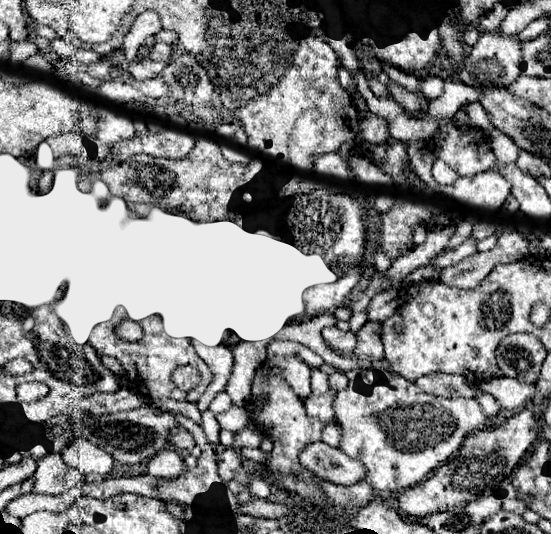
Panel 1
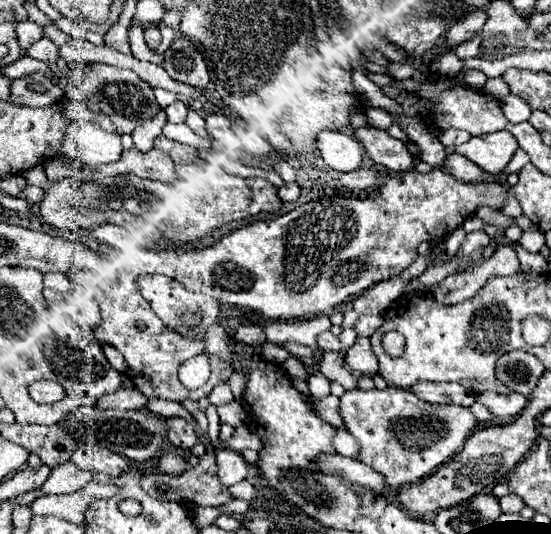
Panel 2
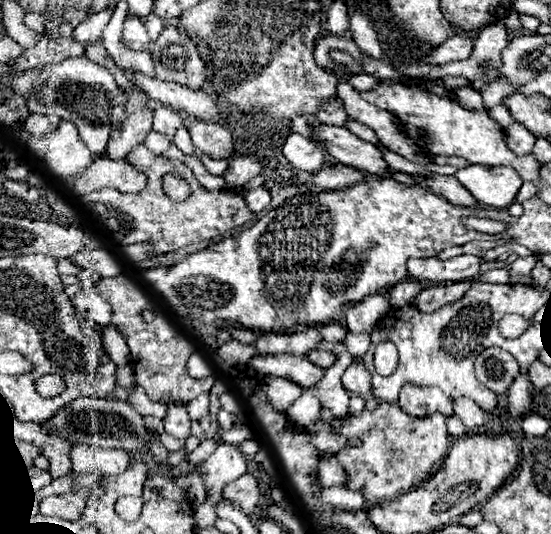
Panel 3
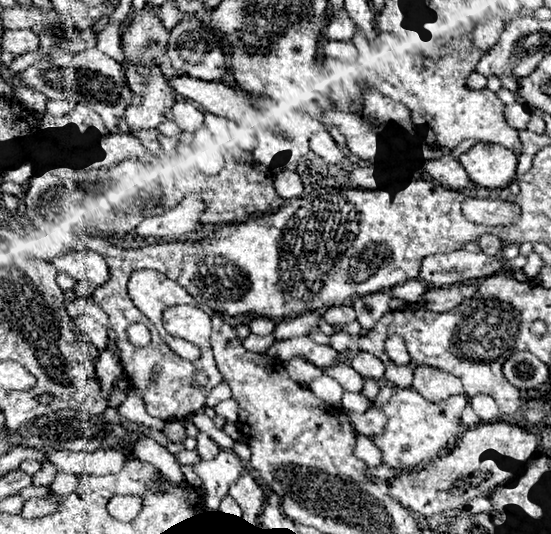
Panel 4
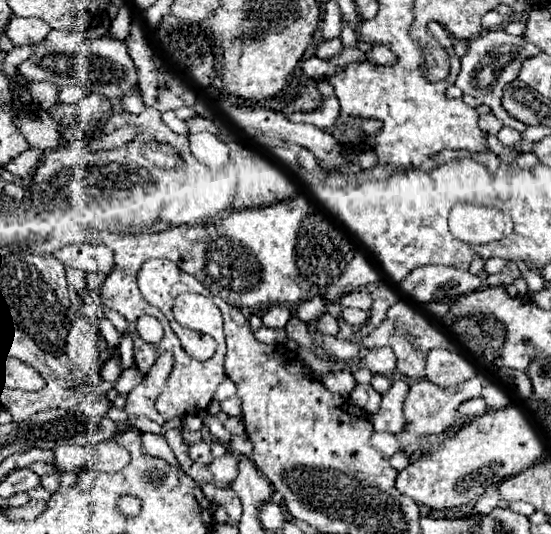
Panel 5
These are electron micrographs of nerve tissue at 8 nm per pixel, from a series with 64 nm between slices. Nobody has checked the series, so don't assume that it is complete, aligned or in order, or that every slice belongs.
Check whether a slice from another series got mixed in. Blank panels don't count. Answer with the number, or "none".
none

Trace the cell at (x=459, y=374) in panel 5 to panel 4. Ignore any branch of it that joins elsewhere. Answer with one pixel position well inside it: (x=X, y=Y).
(x=434, y=384)

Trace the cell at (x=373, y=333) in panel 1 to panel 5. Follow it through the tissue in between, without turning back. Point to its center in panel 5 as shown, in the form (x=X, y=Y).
(x=381, y=362)

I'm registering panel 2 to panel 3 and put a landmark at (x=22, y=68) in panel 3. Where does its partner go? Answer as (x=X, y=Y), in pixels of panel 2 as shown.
(x=55, y=64)

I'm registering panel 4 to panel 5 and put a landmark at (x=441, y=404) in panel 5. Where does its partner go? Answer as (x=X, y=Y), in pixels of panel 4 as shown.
(x=427, y=412)

